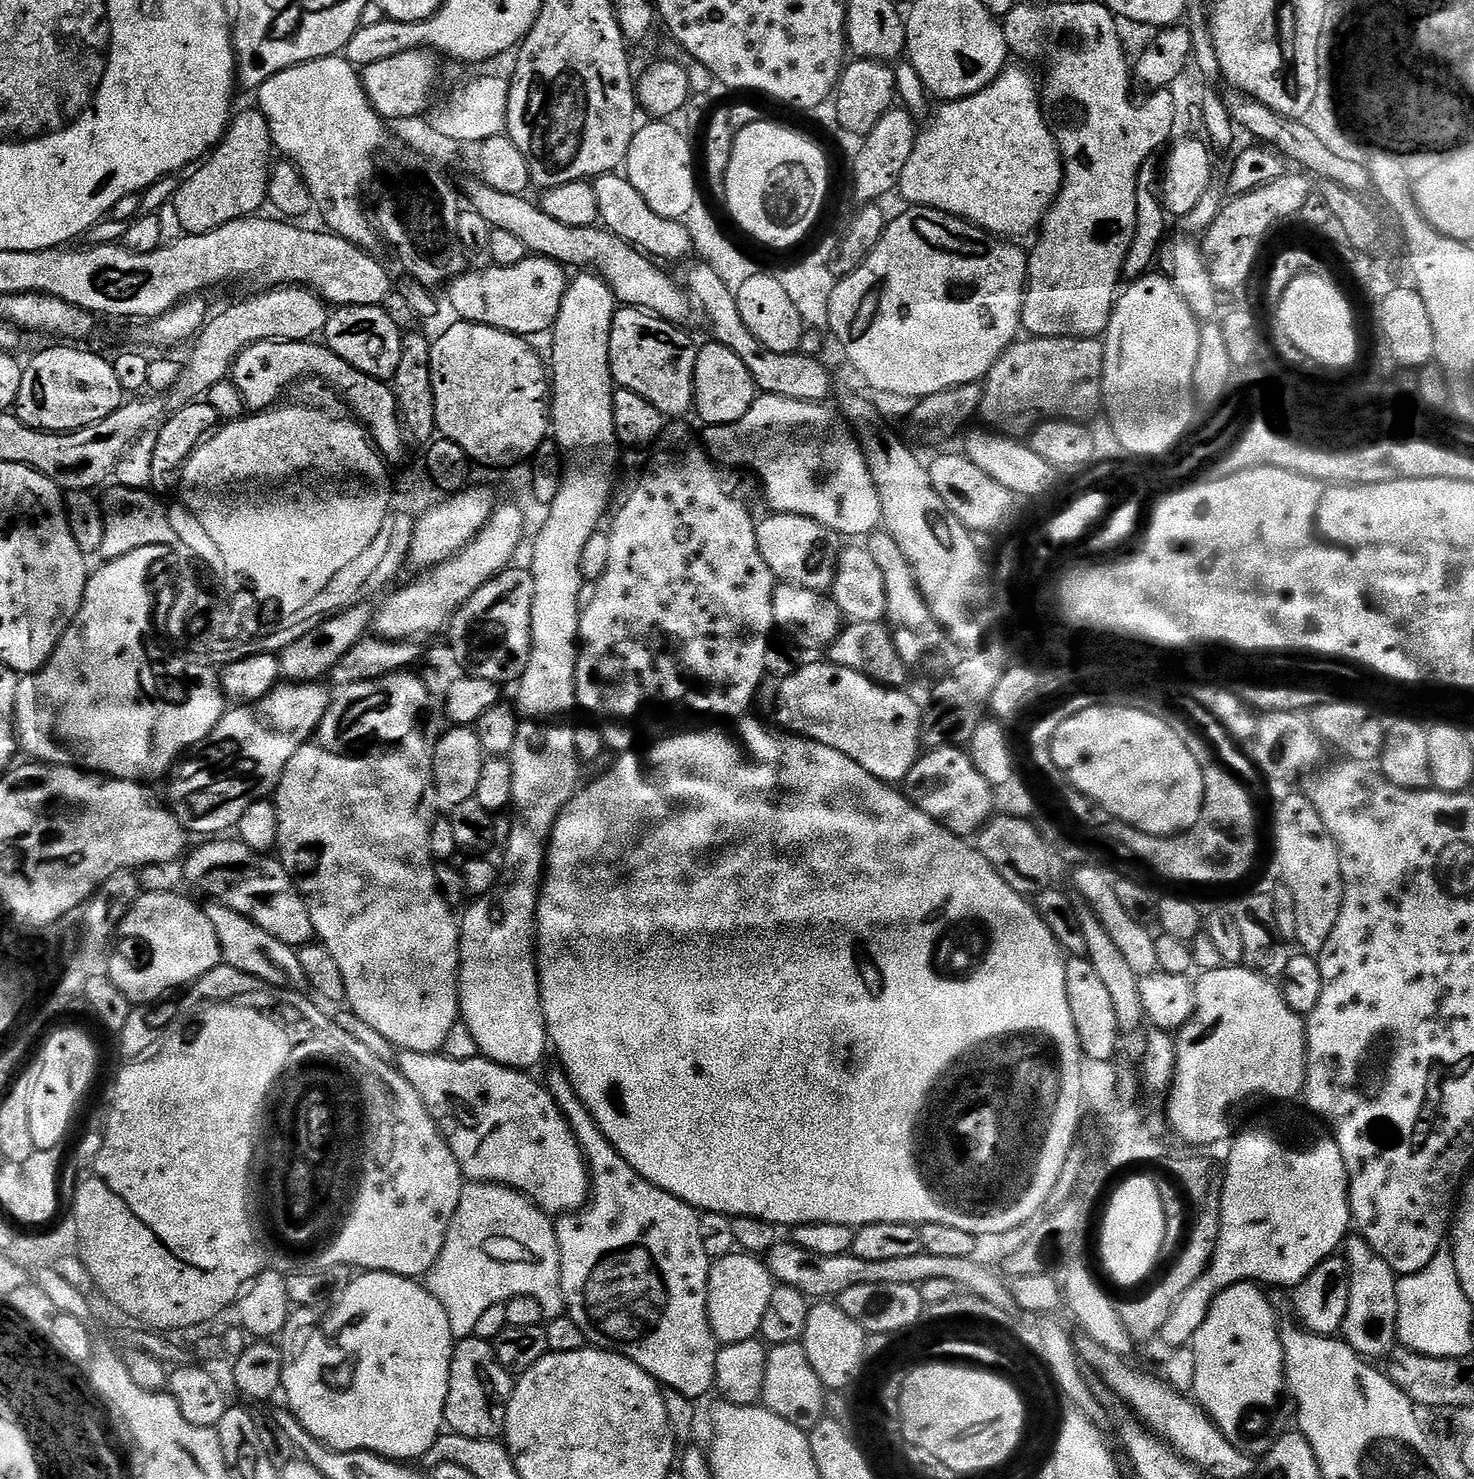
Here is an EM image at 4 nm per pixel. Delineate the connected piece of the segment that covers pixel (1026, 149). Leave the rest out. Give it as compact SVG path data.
M1008 66L1000 73L996 80L990 82L980 93L961 100L949 100L941 103L941 107L927 121L928 129L921 131L916 138L916 145L910 154L910 159L906 161L906 170L902 170L898 185L899 195L904 195L908 199L907 203L921 208L933 208L939 212L945 212L951 216L957 216L959 220L966 220L973 224L975 228L980 228L984 232L991 232L993 236L1001 238L1020 238L1016 236L1028 236L1037 231L1044 223L1044 216L1055 201L1060 192L1060 187L1064 181L1064 162L1060 158L1060 148L1056 144L1056 135L1052 133L1052 126L1048 123L1048 117L1044 115L1042 107L1042 92L1038 87L1038 80L1035 80L1024 68L1013 68Z

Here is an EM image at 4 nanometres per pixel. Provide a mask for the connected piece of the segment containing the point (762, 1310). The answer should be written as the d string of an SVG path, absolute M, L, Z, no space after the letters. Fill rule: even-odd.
M735 1255L713 1259L708 1269L708 1317L712 1333L721 1345L755 1340L760 1336L762 1318L766 1318L770 1298L778 1287L761 1257Z

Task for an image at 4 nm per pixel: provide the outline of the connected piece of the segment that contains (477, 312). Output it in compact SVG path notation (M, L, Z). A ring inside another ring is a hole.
M528 254L522 262L514 262L514 266L487 267L477 272L466 270L447 285L448 300L461 321L494 326L525 338L547 333L556 325L558 310L562 310L562 298L568 293L570 283L565 265Z

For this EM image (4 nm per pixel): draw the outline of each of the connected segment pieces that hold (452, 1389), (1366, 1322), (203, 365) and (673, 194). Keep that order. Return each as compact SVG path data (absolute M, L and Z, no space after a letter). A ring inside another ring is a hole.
M475 1338L459 1341L452 1350L450 1382L444 1407L445 1425L466 1438L494 1440L503 1437L513 1387L513 1373L498 1362L495 1347L489 1341Z
M1352 1234L1342 1245L1342 1255L1348 1264L1350 1274L1350 1302L1342 1329L1343 1339L1359 1356L1369 1362L1383 1361L1397 1347L1396 1327L1398 1326L1398 1290L1396 1271L1359 1234Z
M272 286L222 309L217 316L215 313L196 333L188 364L186 360L178 382L166 394L169 409L203 401L213 386L226 379L238 354L248 345L267 340L312 340L323 333L329 315L329 305L303 286Z
M648 122L652 124L648 124L645 126L637 127L636 133L634 134L634 138L630 142L630 150L628 151L628 158L626 161L626 177L633 184L635 190L638 190L639 194L642 194L642 198L646 200L646 205L650 206L654 213L662 215L664 218L674 219L678 221L683 221L685 216L690 214L690 210L694 207L697 207L698 200L696 200L696 172L698 176L698 168L692 165L692 144L687 140L686 137L683 136L682 133L679 132L678 129L672 125L672 122Z

